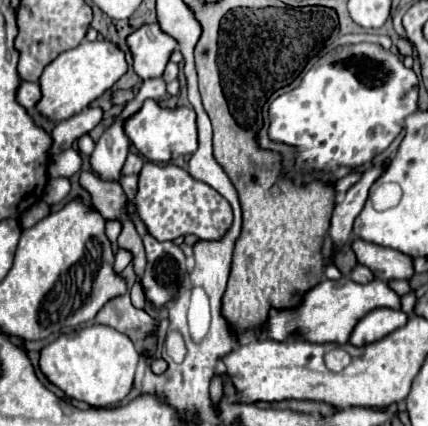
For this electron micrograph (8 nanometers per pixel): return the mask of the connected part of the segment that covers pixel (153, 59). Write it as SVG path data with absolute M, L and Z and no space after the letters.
M145 24L127 38L133 52L133 68L143 78L159 78L177 48L177 40L165 34L159 24Z

